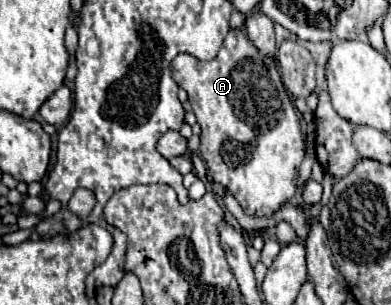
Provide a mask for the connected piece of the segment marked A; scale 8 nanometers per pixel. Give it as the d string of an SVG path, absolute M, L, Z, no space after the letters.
M232 28L224 38L218 56L210 62L200 62L190 54L178 54L172 60L172 78L188 92L192 112L202 126L200 156L206 160L214 182L220 182L238 200L250 216L272 216L296 194L296 178L304 160L304 136L296 110L282 86L274 58L268 58L248 42L244 28Z

